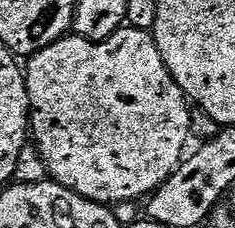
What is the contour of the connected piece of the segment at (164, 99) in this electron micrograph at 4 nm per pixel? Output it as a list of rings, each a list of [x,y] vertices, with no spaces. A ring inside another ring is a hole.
[[[123,26],[111,37],[107,37],[98,43],[92,43],[89,39],[80,39],[75,34],[68,34],[65,38],[47,45],[39,53],[28,56],[27,66],[24,68],[25,88],[29,94],[29,118],[31,120],[31,139],[35,144],[35,150],[52,182],[71,189],[77,195],[83,196],[96,203],[106,205],[129,205],[132,199],[144,200],[146,197],[158,191],[165,184],[177,168],[183,162],[181,150],[189,139],[189,111],[191,104],[185,98],[184,93],[179,89],[177,82],[171,77],[169,70],[163,65],[163,59],[157,51],[157,46],[152,34],[147,31],[140,31],[131,26]]]

